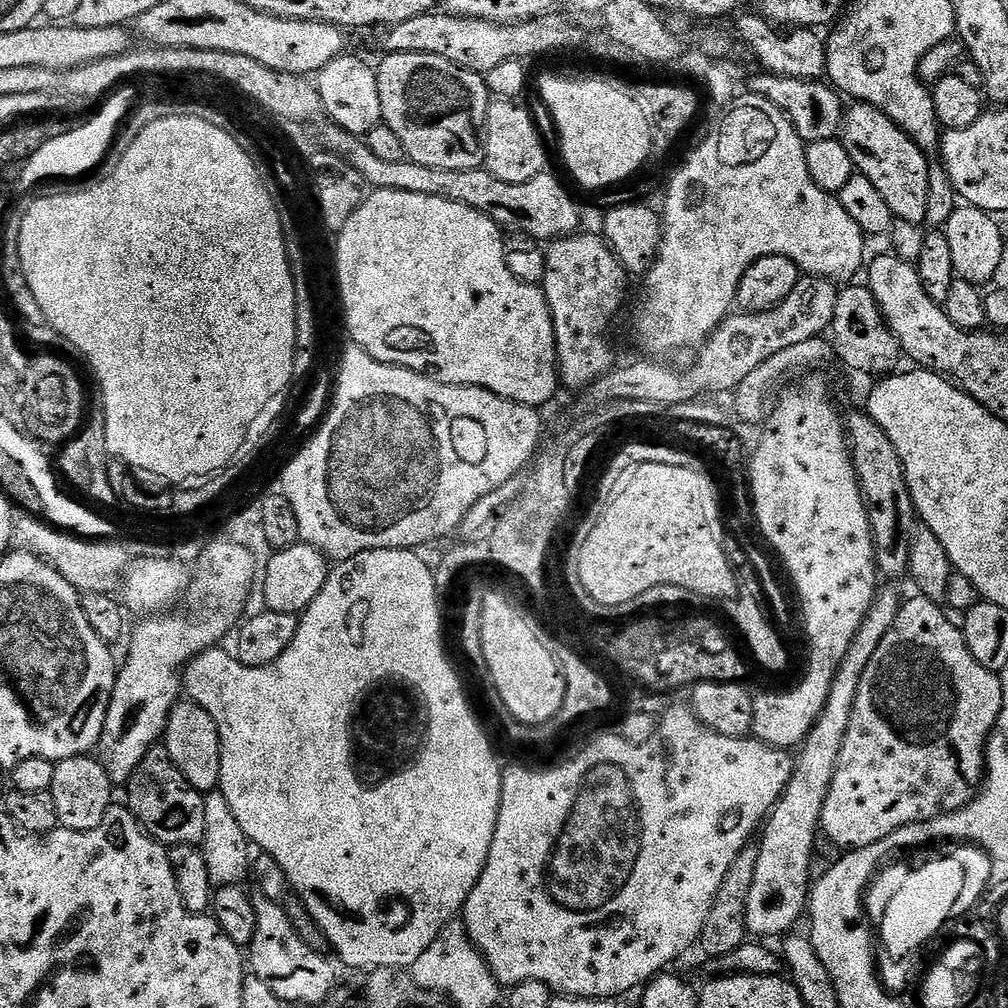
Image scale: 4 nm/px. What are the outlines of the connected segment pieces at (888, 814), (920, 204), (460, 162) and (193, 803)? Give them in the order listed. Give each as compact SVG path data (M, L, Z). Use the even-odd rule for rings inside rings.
M919 594L913 597L901 603L898 622L882 638L882 646L878 646L862 676L841 757L822 810L823 835L828 835L829 842L837 844L840 850L874 846L874 842L890 838L902 826L949 816L966 805L964 798L972 786L984 783L988 740L1002 710L1002 682L997 673L986 670L970 654L961 625L957 621L955 624L937 601ZM952 752L960 756L962 772L970 782L952 782L952 770L948 770L948 756Z
M856 102L851 106L853 108L847 109L844 118L842 139L852 159L853 169L874 182L895 219L923 225L927 195L930 194L930 160L927 160L926 152L874 105Z
M389 52L375 69L383 123L397 136L403 155L415 164L438 170L474 170L484 164L484 123L490 103L490 84L479 72L454 66L434 54Z
M157 746L148 751L138 770L134 770L134 774L128 779L126 791L126 806L136 815L136 821L144 827L144 831L161 844L199 845L203 841L206 830L205 793L186 782L182 770L174 766L174 758L170 758L167 748Z

